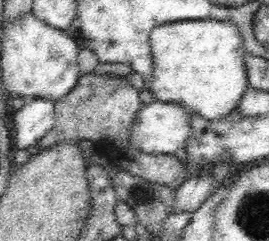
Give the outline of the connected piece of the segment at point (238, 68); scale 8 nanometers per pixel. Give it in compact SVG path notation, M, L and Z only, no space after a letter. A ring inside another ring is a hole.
M214 19L162 23L151 30L152 75L146 88L162 103L178 104L214 121L237 108L247 90L245 47L238 26Z

